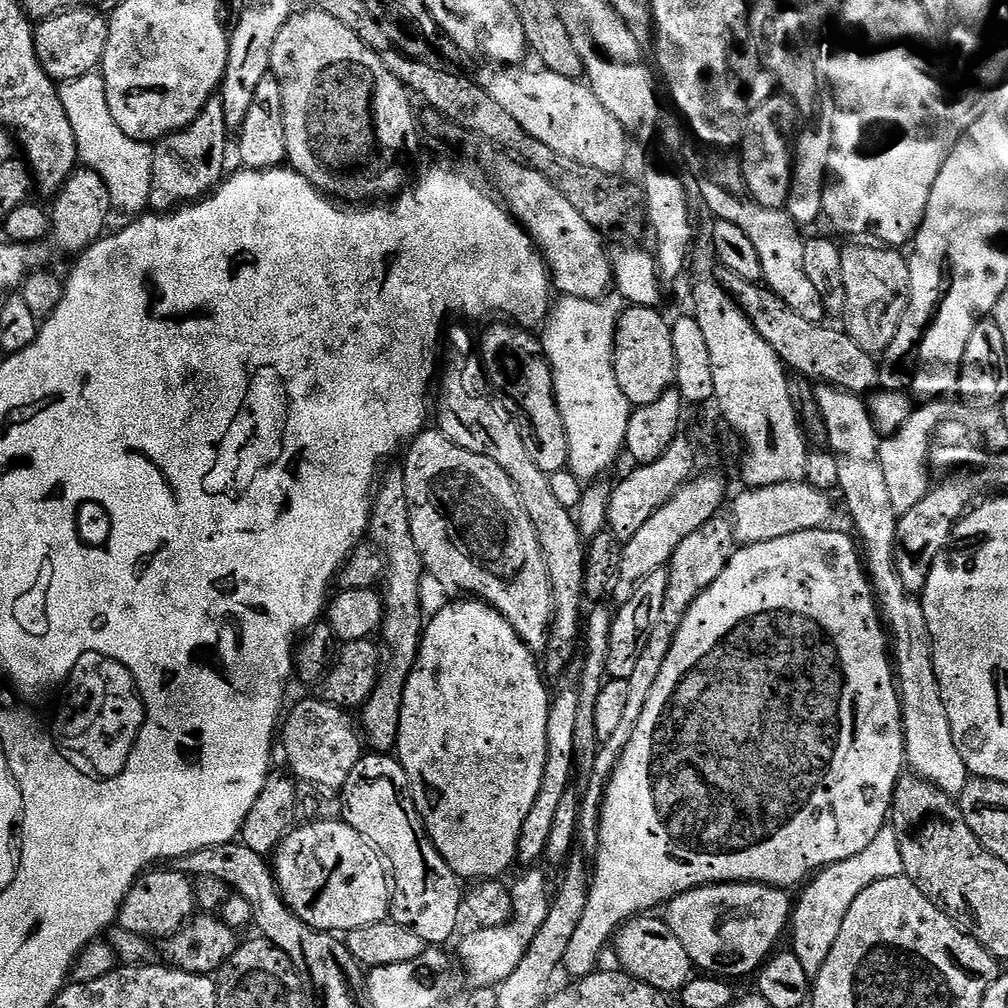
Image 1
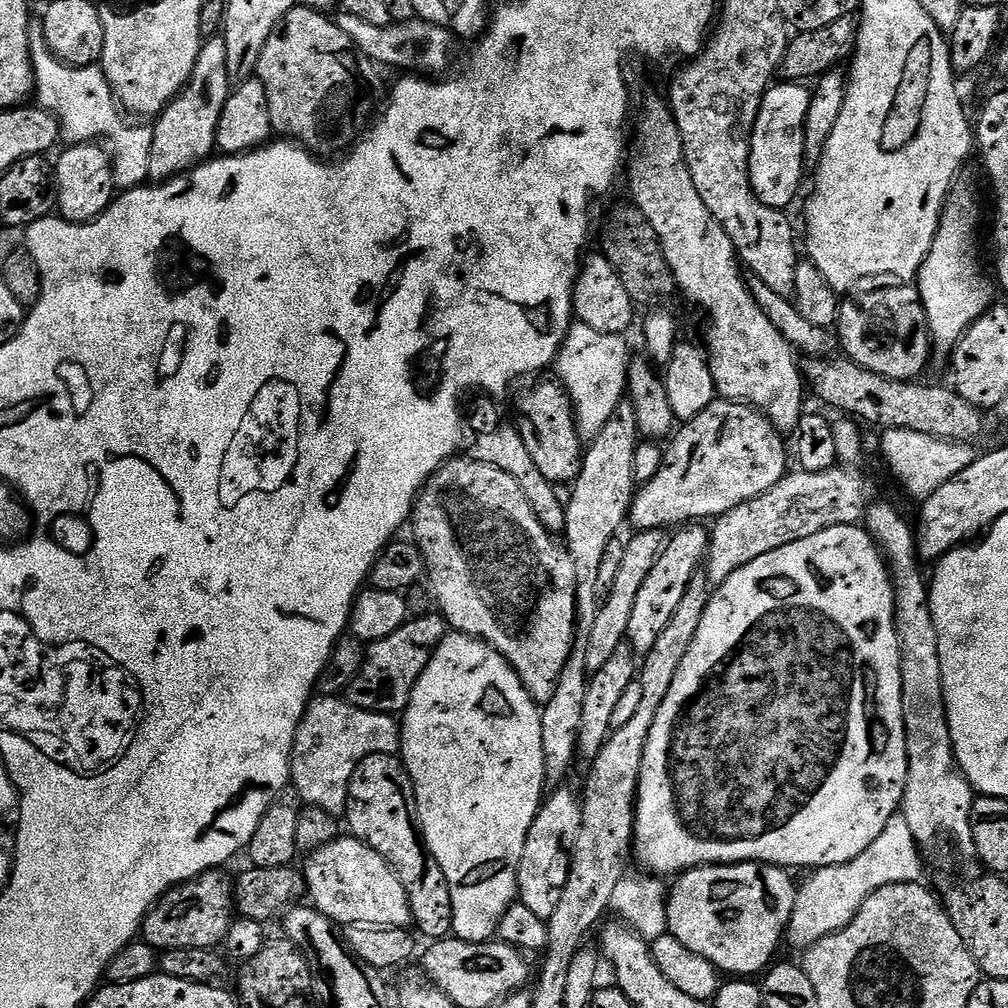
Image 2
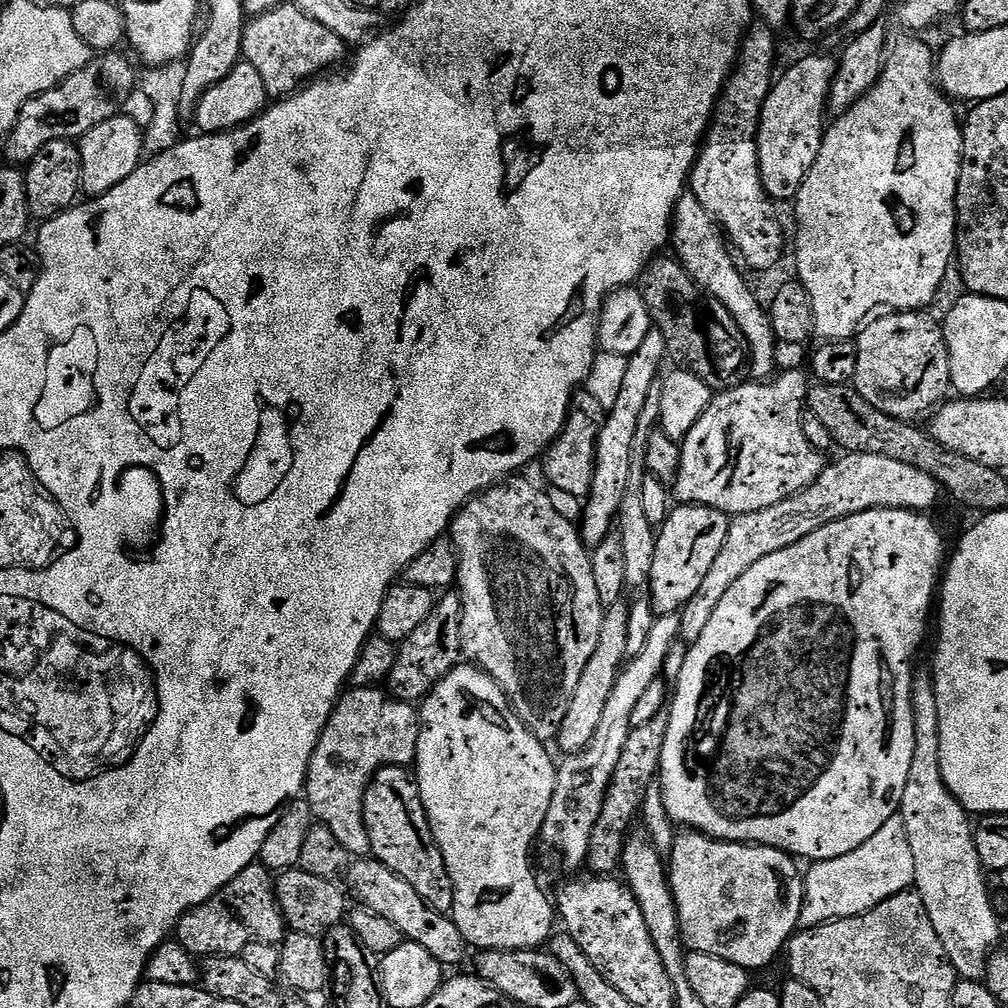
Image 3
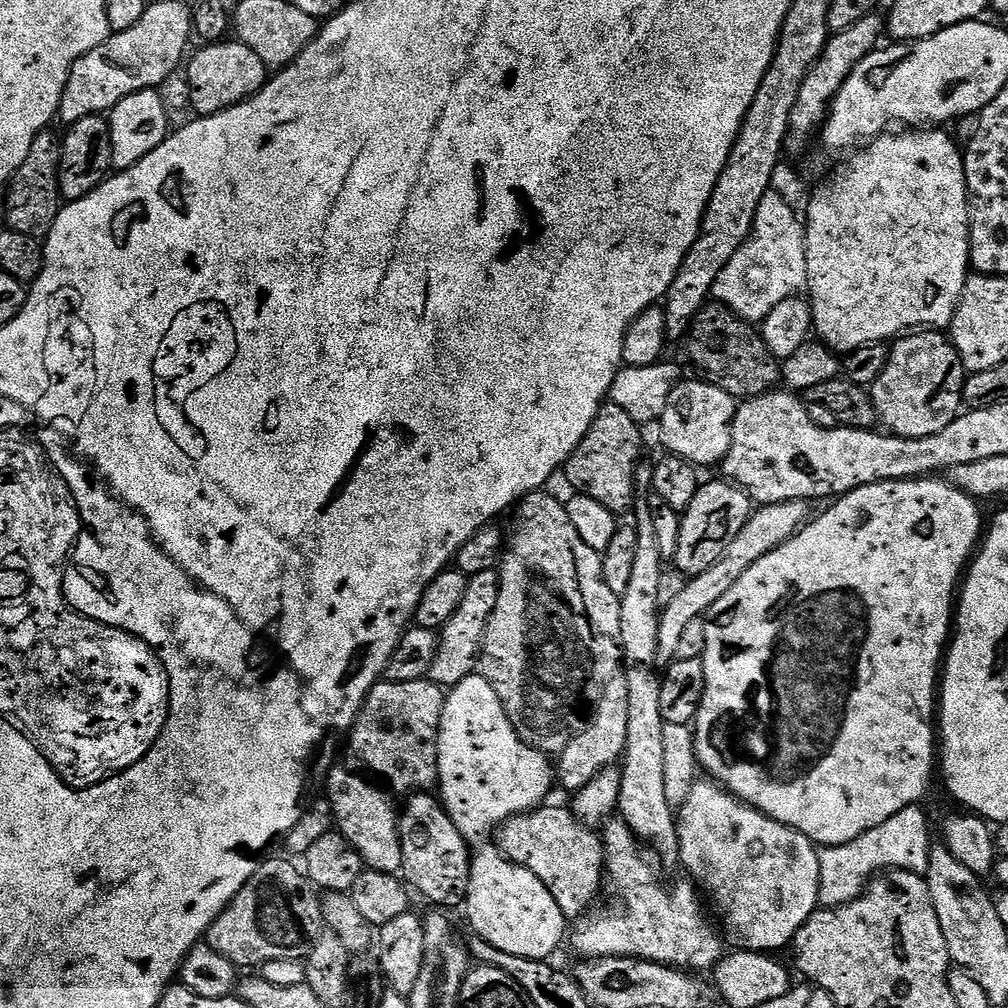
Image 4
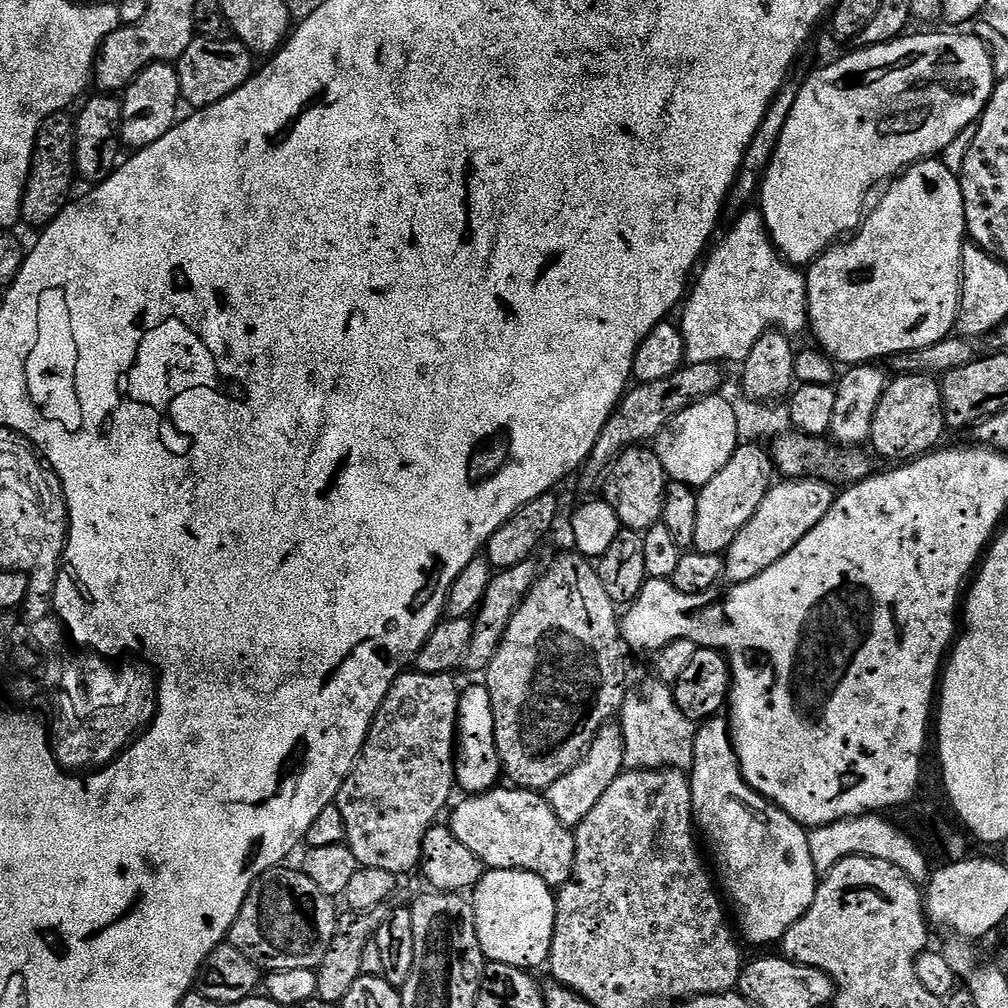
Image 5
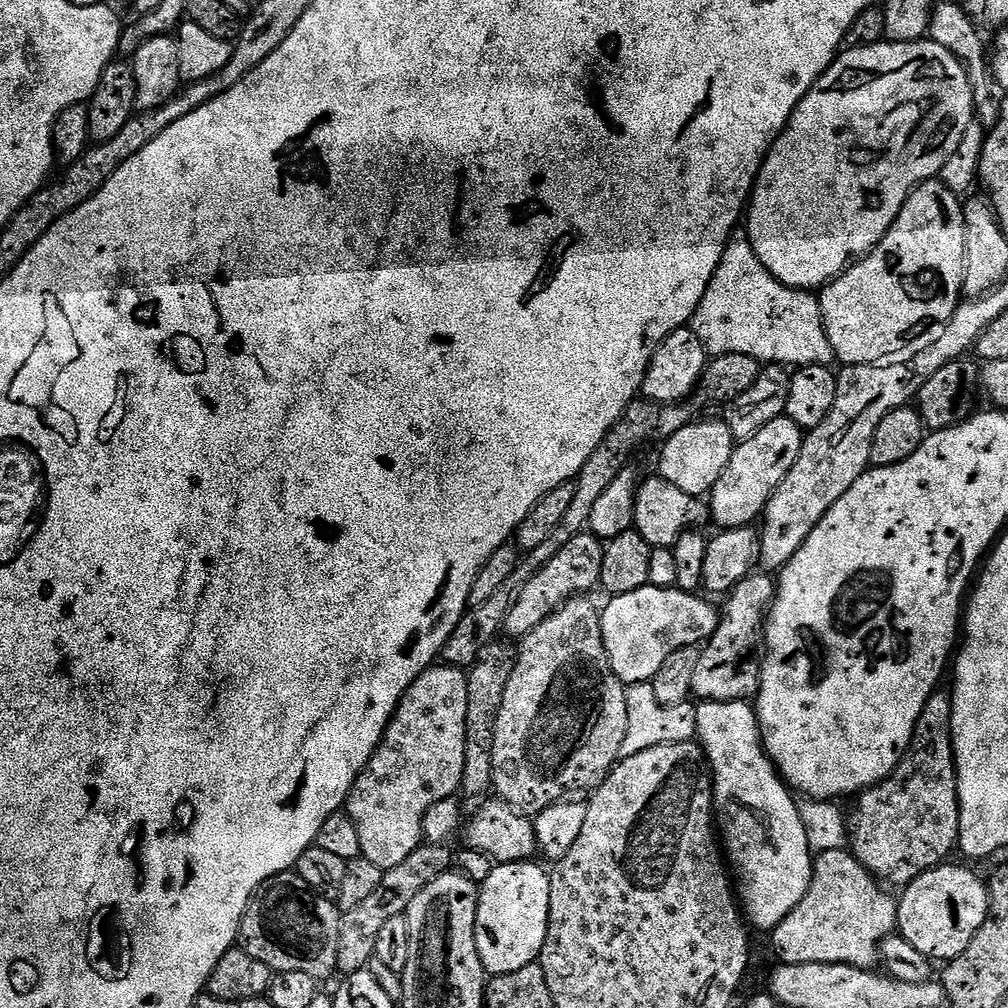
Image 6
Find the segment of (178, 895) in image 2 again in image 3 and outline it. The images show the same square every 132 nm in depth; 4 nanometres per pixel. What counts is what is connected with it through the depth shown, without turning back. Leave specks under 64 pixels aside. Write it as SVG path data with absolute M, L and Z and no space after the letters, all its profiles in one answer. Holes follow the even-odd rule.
M259 862L246 866L242 874L222 886L209 900L189 910L174 929L174 939L193 958L239 956L248 943L279 945L285 935L284 916L276 905L273 873Z

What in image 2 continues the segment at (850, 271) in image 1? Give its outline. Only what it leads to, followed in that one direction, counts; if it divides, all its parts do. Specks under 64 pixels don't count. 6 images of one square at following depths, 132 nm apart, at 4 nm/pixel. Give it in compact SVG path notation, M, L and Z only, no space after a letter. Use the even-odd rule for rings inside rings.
M892 286L896 288L880 288L877 292L868 292L861 300L845 299L840 306L840 315L834 325L839 335L843 355L853 360L858 366L870 370L874 374L882 374L882 378L891 380L919 381L920 376L928 368L928 359L933 359L932 336L928 333L926 310L920 301L919 291L912 286Z

